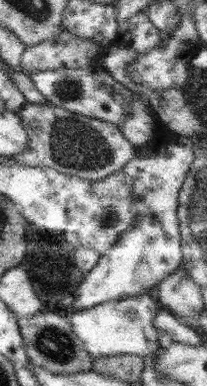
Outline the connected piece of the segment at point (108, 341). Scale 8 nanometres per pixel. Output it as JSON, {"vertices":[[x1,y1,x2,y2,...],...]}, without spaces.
{"vertices":[[152,292,144,293,142,296,105,302,82,314,75,311,66,318,71,323,73,332,84,343,84,349,93,358,122,355,146,358,155,353,162,345,162,335,153,324,156,312,161,309,160,303]]}

